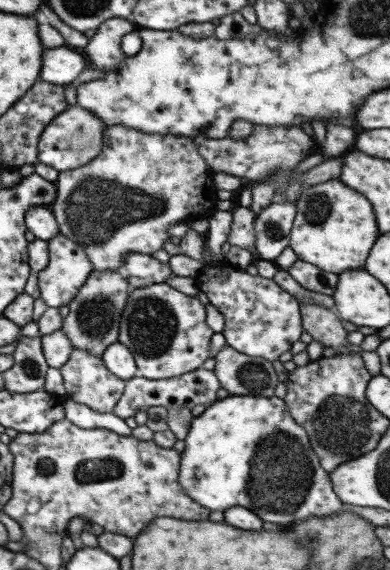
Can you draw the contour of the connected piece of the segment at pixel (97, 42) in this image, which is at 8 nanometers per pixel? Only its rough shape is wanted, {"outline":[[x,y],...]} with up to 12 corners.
{"outline":[[125,18],[99,25],[85,46],[88,65],[113,70],[126,57],[121,37],[135,28]]}

